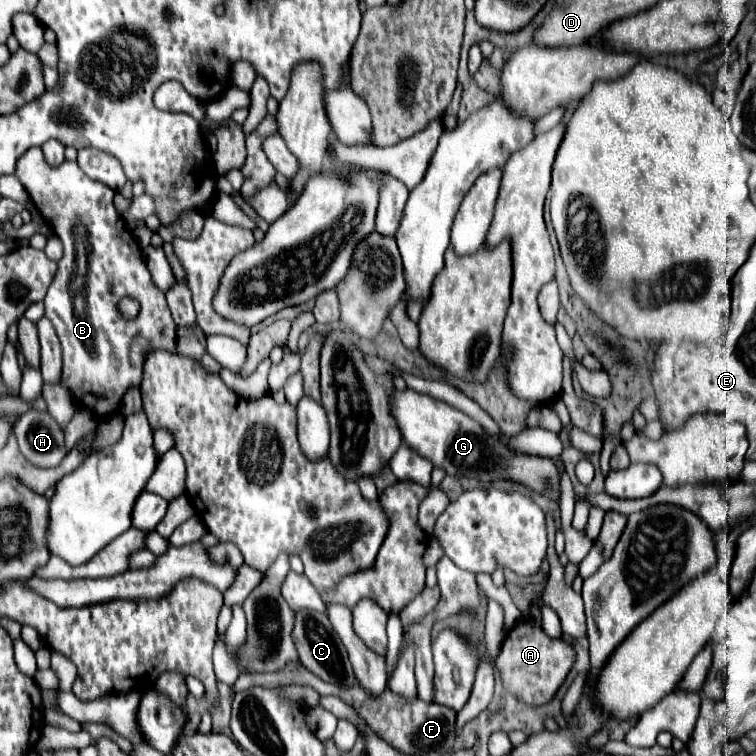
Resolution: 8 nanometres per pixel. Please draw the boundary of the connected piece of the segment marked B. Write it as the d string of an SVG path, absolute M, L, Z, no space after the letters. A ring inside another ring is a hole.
M28 148L28 152L18 158L14 176L28 190L32 202L64 244L64 256L58 262L58 272L44 298L46 316L56 328L64 350L62 382L70 388L78 404L92 410L96 416L106 416L110 412L110 394L122 400L130 386L140 384L146 352L174 352L176 324L168 312L164 292L154 284L136 238L116 212L112 204L114 190L110 186L88 178L78 162L64 160L60 166L50 166L42 148ZM76 226L88 230L90 242L84 276L78 274L76 264ZM124 296L140 304L140 312L132 320L120 316L118 304Z

